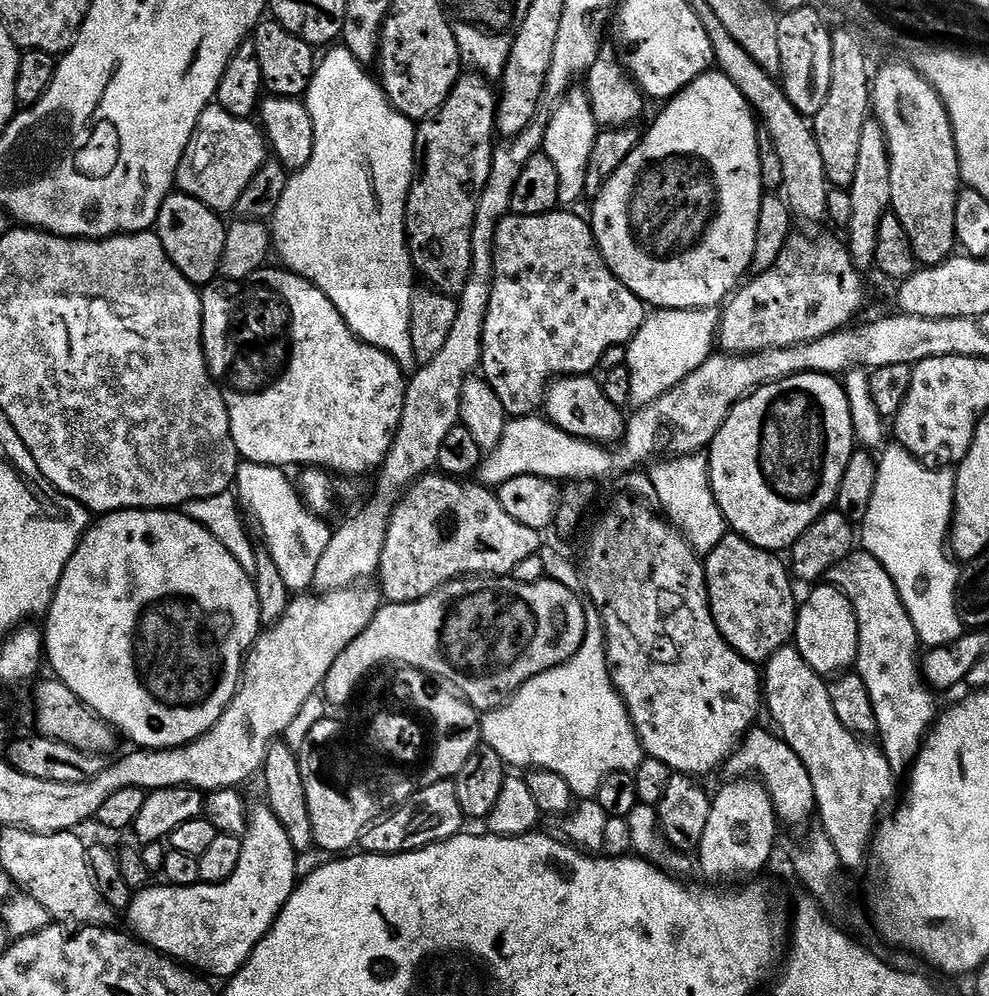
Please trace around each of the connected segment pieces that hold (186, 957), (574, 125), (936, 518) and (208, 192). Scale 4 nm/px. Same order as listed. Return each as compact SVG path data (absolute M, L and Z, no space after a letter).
M267 806L254 807L247 813L248 829L242 836L243 848L237 869L228 880L220 884L199 883L185 888L173 888L167 882L139 889L126 909L131 931L137 940L155 948L157 952L195 970L200 974L231 978L244 967L252 957L252 951L262 942L262 938L272 928L272 923L280 917L280 911L292 897L298 883L296 859L298 853L290 842L290 834L278 822L278 818Z
M569 91L563 99L564 105L553 116L552 125L547 125L546 139L542 145L543 155L548 156L550 162L554 162L554 170L558 170L560 198L568 206L572 206L572 203L583 194L584 187L588 184L592 154L596 150L596 137L598 135L598 125L587 91L576 91Z
M895 442L889 443L883 449L882 455L876 470L874 498L870 502L868 519L862 525L863 543L864 540L868 543L865 544L867 551L871 552L874 558L878 558L878 562L882 562L882 566L890 574L914 622L916 632L920 635L921 645L929 649L951 646L966 632L966 625L960 618L958 607L962 572L960 576L959 570L956 569L957 561L946 547L950 540L950 529L954 524L956 477L951 471L928 467Z
M208 107L200 116L191 149L178 173L179 191L198 198L198 202L218 214L231 213L252 179L270 160L270 145L265 133L252 123L251 119L240 120L225 108Z

